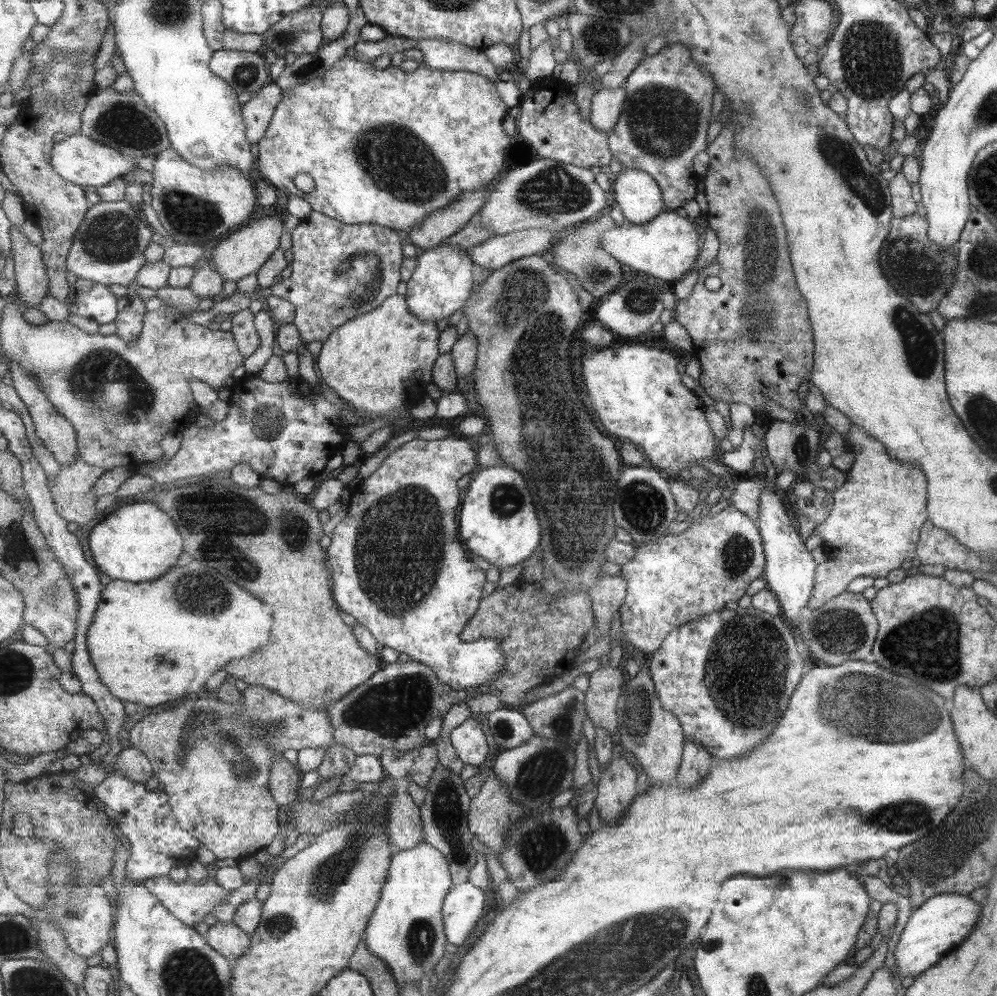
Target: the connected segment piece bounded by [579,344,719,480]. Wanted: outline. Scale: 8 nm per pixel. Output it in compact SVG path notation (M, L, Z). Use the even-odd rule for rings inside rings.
M619 346L619 348L607 348L607 350L595 350L593 354L587 354L583 364L579 366L579 376L582 384L587 388L587 394L591 396L593 410L597 412L597 418L601 420L601 426L615 434L621 440L636 444L644 454L648 466L655 468L665 477L678 480L679 472L688 468L689 464L695 464L699 460L711 460L715 454L719 454L713 434L709 434L707 420L703 418L703 408L699 400L681 384L681 378L677 374L677 362L671 354L655 350L647 346Z

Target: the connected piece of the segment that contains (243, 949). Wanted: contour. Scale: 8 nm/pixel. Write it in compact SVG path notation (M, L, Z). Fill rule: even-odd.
M217 921L209 927L207 941L232 963L252 949L252 936L234 922Z

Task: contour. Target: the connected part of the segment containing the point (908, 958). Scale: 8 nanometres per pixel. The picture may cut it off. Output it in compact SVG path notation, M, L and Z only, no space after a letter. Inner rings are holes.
M941 893L913 908L893 951L899 978L902 980L905 976L921 974L941 960L949 950L953 950L953 946L963 942L965 936L973 930L979 912L981 906L961 893Z

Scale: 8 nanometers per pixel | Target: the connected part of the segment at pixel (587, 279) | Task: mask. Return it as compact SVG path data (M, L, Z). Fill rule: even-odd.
M601 214L592 220L580 223L573 227L564 229L558 238L557 244L551 252L553 265L558 267L567 276L572 276L582 288L589 290L597 300L603 299L609 292L615 292L615 286L621 284L621 264L615 257L609 256L605 248L601 248L600 234L615 228L616 224L608 214Z

